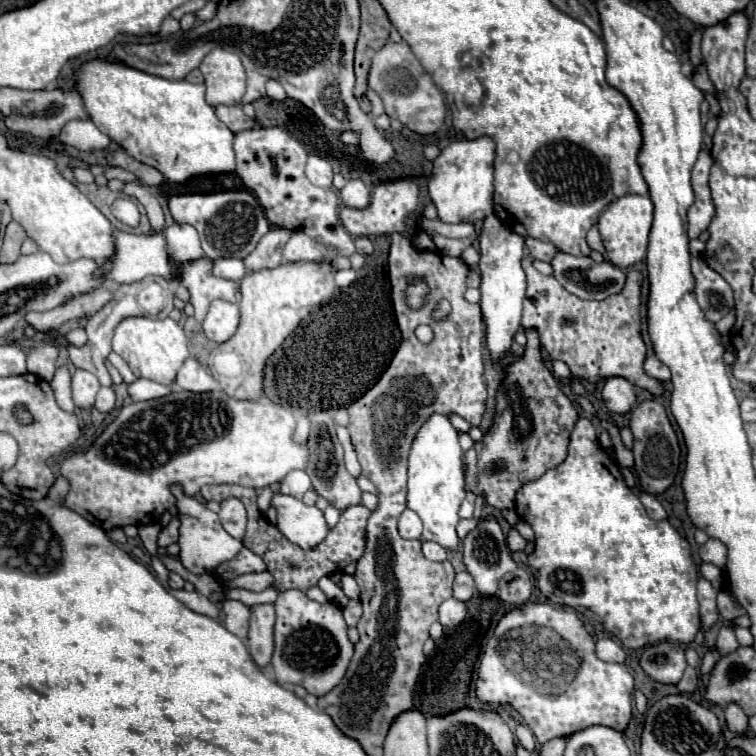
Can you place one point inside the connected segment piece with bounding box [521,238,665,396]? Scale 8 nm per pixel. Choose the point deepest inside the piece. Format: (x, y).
(597, 340)

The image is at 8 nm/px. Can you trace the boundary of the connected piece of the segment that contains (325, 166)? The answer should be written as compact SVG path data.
M311 154L309 160L307 160L307 178L315 184L315 186L321 186L321 188L331 188L331 180L333 180L333 170L331 170L331 164L317 156L317 154Z

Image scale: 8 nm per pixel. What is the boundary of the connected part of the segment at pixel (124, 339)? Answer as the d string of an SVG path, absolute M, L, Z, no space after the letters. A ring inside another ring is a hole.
M131 316L121 320L113 336L113 352L117 352L137 378L147 378L159 384L173 384L175 374L189 356L189 340L185 330L171 318Z

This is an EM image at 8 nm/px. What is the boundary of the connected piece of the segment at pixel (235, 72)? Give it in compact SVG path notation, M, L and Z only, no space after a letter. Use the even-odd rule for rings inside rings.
M215 48L215 52L209 52L203 58L199 70L203 72L207 86L207 102L211 106L239 104L241 96L245 94L247 82L247 74L239 56L223 48Z

